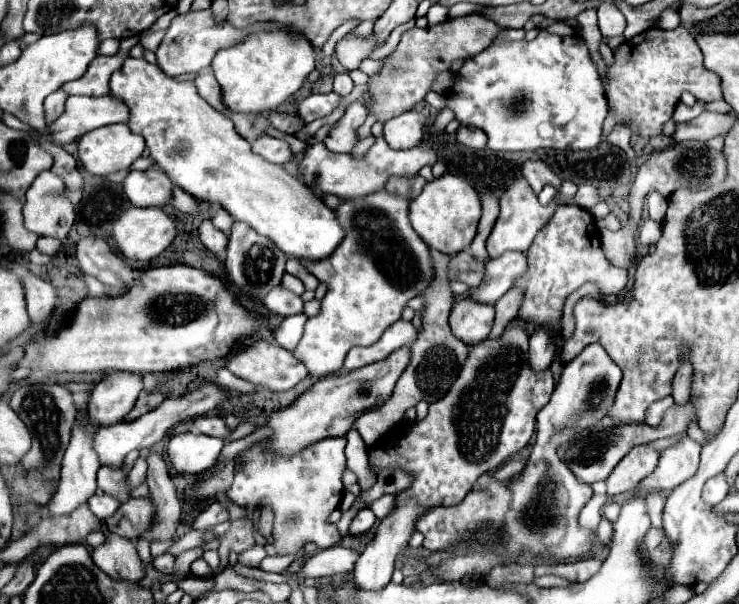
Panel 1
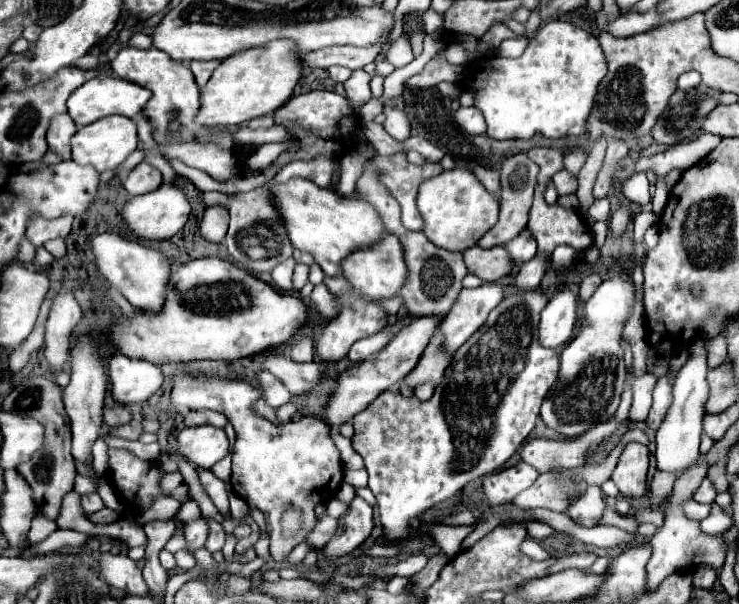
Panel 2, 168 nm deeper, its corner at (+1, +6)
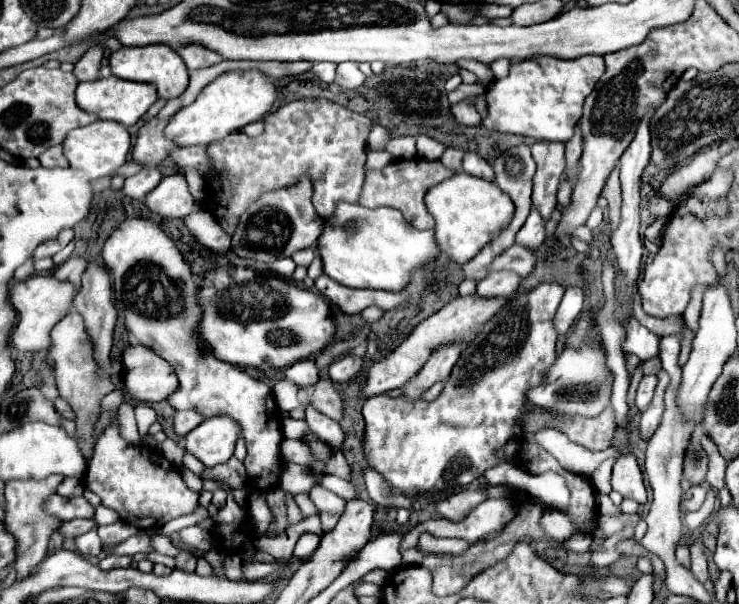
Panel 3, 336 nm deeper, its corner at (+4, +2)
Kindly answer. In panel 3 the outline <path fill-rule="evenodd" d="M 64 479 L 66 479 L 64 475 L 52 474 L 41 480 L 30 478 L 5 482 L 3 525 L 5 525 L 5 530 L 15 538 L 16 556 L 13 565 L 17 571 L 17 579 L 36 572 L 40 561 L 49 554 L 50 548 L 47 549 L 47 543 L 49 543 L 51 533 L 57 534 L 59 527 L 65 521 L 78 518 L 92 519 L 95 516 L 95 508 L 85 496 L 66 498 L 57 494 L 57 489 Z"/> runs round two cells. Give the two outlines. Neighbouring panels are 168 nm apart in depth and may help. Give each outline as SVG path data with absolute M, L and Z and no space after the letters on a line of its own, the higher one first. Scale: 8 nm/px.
M52 474L41 480L33 478L27 480L9 480L5 482L5 519L3 525L10 532L16 542L16 556L14 566L17 571L17 579L22 579L36 572L40 561L48 556L50 548L47 549L51 533L57 534L59 527L64 521L56 519L55 516L44 510L44 503L53 495L57 494L59 485L66 479L64 475Z
M53 495L44 503L44 510L61 521L72 521L72 519L92 519L95 516L95 508L85 496L60 497Z

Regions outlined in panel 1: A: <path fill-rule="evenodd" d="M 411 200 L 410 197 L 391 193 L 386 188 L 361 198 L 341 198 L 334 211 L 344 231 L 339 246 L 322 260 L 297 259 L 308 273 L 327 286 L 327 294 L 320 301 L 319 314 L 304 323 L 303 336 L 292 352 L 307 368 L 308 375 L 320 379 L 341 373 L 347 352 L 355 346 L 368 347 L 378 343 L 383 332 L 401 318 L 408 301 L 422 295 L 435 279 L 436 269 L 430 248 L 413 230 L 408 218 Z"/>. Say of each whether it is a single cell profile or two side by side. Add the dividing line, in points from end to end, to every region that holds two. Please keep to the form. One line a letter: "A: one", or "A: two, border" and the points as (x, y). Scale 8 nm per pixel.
A: one

